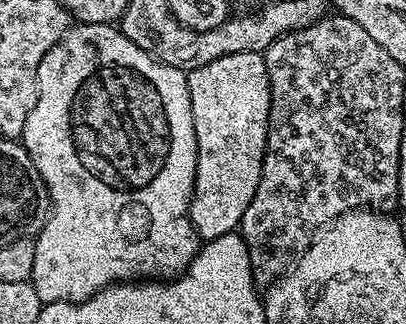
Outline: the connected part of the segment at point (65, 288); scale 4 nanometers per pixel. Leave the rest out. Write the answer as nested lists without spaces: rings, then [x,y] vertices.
[[[74,24],[47,55],[37,68],[37,102],[27,115],[27,123],[20,140],[35,163],[39,175],[49,192],[51,212],[47,223],[35,238],[35,267],[31,283],[42,303],[51,301],[86,301],[101,289],[118,283],[133,283],[138,279],[176,279],[197,257],[203,242],[197,236],[197,228],[189,218],[189,204],[195,187],[195,167],[197,166],[197,144],[195,143],[195,123],[191,119],[191,95],[186,70],[176,69],[156,61],[147,51],[135,47],[127,35],[121,33],[116,24],[82,25]]]

